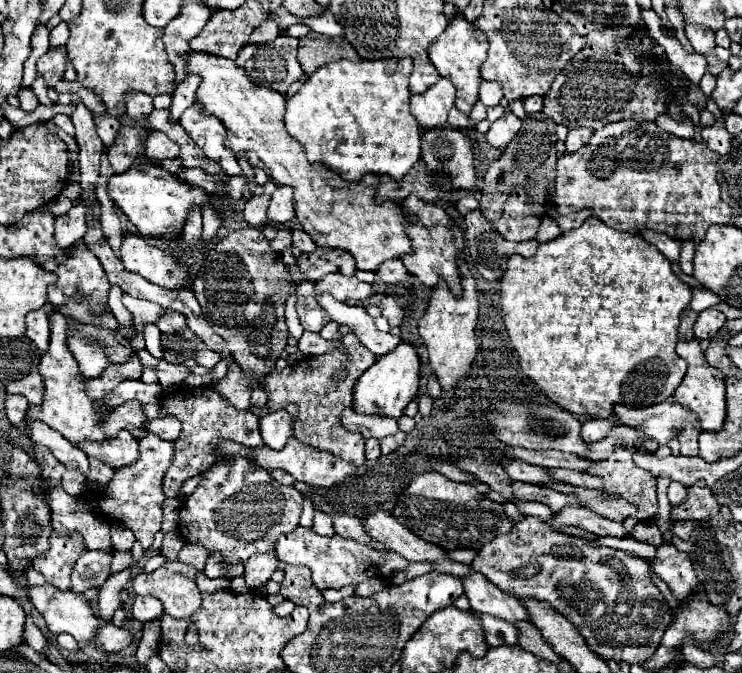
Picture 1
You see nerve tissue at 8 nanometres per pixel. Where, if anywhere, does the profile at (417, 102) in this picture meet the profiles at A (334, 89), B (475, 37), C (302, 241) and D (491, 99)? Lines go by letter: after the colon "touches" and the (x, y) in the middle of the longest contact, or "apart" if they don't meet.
A: touches (412, 113)
B: touches (454, 87)
C: apart
D: apart

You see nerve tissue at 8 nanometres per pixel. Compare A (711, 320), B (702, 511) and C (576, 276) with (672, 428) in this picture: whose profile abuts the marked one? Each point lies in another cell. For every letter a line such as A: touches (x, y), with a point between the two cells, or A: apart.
A: apart
B: apart
C: touches (636, 407)

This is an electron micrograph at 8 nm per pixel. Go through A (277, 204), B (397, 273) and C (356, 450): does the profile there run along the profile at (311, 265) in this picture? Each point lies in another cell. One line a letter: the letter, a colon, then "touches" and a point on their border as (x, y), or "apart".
A: apart
B: apart
C: apart

